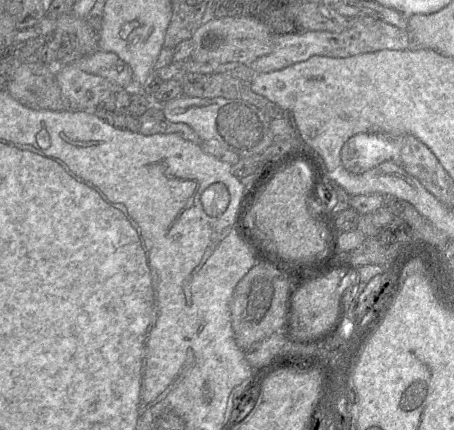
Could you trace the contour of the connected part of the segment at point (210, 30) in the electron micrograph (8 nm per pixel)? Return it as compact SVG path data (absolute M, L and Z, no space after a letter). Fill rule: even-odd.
M250 16L214 18L202 24L191 38L193 51L188 59L199 63L238 62L250 65L257 58L268 55L274 48L274 35L259 21Z

